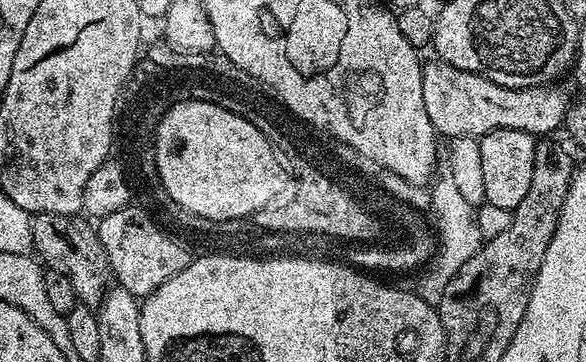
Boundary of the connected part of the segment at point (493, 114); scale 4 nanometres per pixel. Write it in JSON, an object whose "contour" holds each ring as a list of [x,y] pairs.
{"contour":[[[432,59],[432,64],[429,62],[423,64],[423,93],[425,94],[425,114],[429,114],[429,122],[435,127],[436,133],[440,137],[450,138],[452,136],[473,136],[481,138],[487,132],[493,130],[521,130],[525,134],[536,138],[547,138],[552,135],[551,131],[555,127],[562,125],[567,119],[567,110],[569,107],[569,99],[567,100],[567,92],[563,88],[555,88],[559,86],[552,86],[551,84],[538,84],[532,88],[510,88],[509,86],[497,86],[497,82],[488,80],[486,76],[478,72],[470,72],[469,70],[457,70],[457,66],[449,66],[444,64],[442,60]]]}

